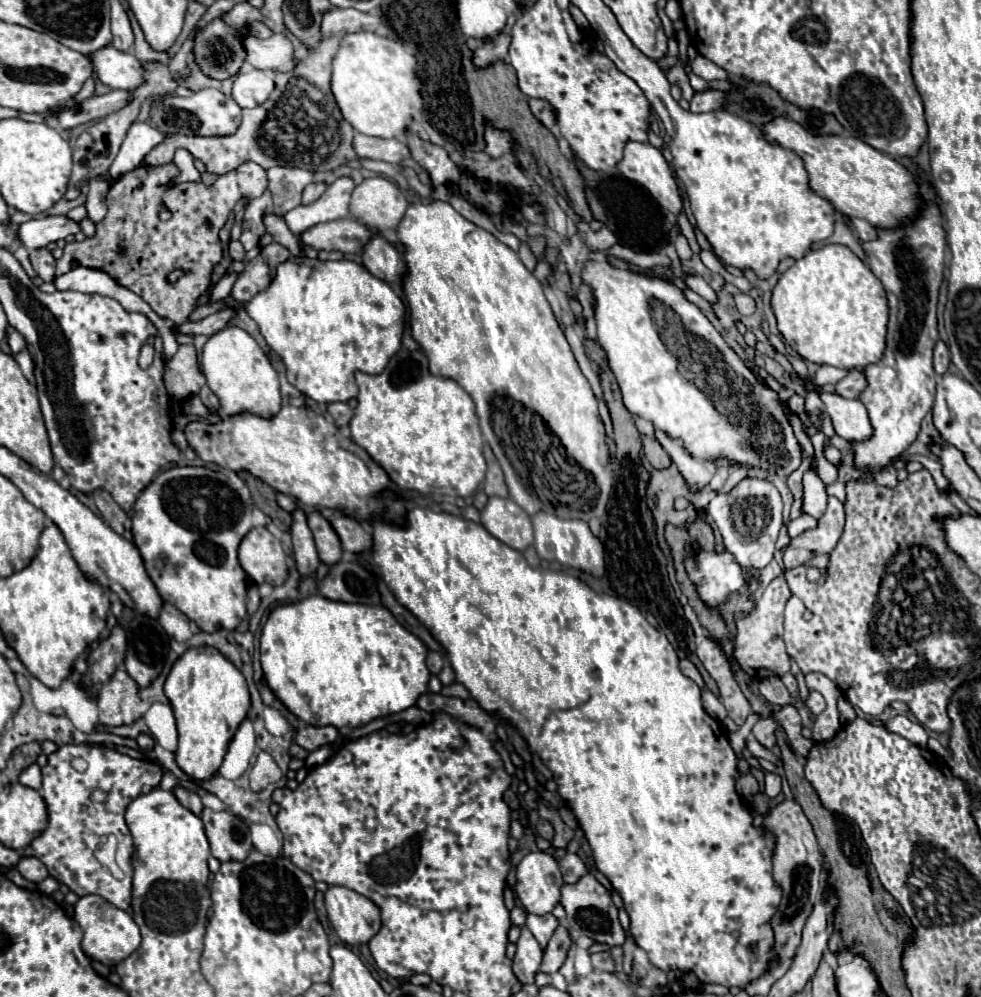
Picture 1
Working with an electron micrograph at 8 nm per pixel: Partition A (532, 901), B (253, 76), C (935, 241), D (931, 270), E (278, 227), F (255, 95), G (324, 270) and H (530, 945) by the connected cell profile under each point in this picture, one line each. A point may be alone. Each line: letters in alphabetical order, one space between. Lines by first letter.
A
B F
C D
E
G
H

